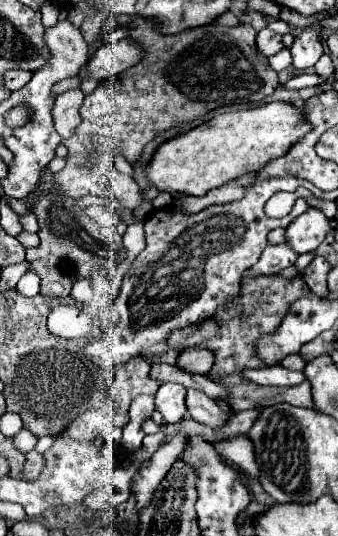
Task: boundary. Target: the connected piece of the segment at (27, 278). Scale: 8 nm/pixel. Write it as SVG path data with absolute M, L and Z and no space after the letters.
M28 271L28 273L24 273L22 279L18 281L16 289L18 289L22 295L26 295L26 297L34 297L34 295L40 293L40 277L36 277L36 275L32 275L32 271Z

